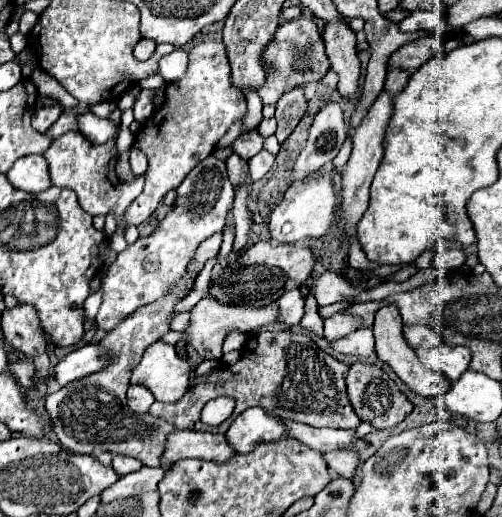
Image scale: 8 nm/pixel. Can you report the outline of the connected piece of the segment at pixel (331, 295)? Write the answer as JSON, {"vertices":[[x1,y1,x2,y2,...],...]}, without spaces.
{"vertices":[[434,268,420,270,406,282,384,282,372,290,364,290,358,286,352,286,346,282,338,272,324,272,316,278,316,290,314,296,318,300,318,306,334,304,334,302,350,302,350,304,360,304,360,302,370,302,370,300,384,300,386,296,394,292,406,292,416,286,422,286,426,282,432,282,438,276]]}

